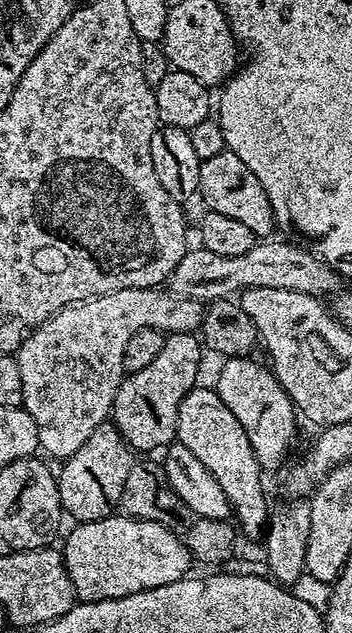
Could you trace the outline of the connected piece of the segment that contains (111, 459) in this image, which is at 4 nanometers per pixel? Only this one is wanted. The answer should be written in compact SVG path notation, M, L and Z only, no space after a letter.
M106 421L86 437L86 441L69 459L59 464L56 484L63 514L76 523L105 519L119 508L122 488L134 462L134 452L118 433L116 424Z

